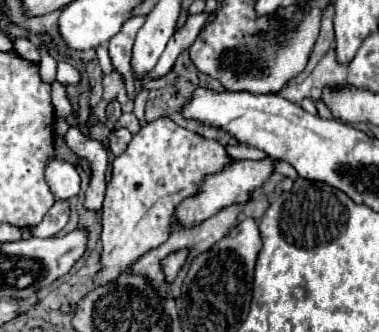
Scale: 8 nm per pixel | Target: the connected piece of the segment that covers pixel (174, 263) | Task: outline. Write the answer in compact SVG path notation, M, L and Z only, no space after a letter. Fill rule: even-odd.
M172 253L172 255L168 255L162 261L162 267L164 267L164 273L166 273L166 279L168 281L172 281L176 277L176 273L184 265L184 261L186 261L186 253Z

